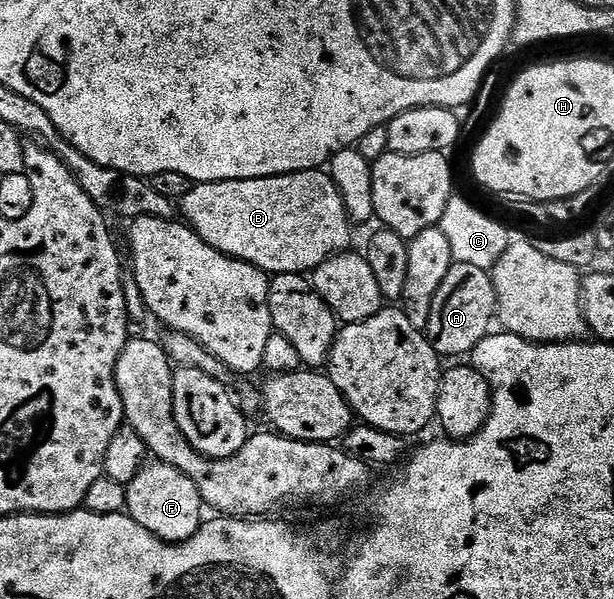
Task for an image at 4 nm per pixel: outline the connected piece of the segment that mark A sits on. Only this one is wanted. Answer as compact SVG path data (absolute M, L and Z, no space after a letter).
M452 261L449 272L445 272L445 280L441 280L437 294L433 296L433 306L429 308L427 342L444 359L455 358L458 354L470 355L472 348L486 334L492 333L496 314L495 285L490 273L476 265Z

